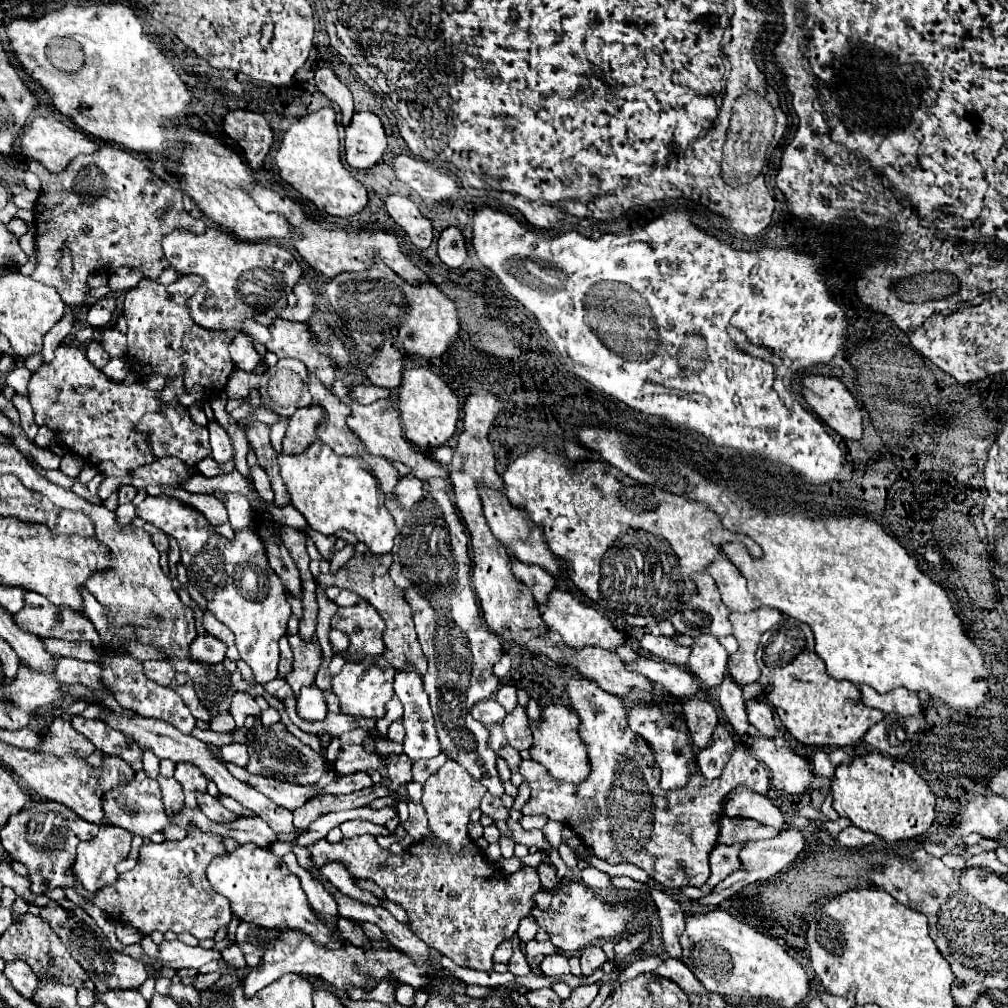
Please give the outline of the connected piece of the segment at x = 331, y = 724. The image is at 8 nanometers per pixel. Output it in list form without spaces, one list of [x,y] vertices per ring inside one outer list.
[[[328,713],[324,721],[318,721],[318,723],[304,723],[304,721],[300,721],[298,725],[306,733],[322,733],[322,731],[328,731],[330,735],[342,735],[342,733],[352,731],[356,727],[360,727],[364,731],[370,731],[370,729],[374,729],[374,723],[376,721],[370,721],[370,719],[358,721],[356,717],[348,717],[344,713],[338,713],[338,715],[336,713]]]

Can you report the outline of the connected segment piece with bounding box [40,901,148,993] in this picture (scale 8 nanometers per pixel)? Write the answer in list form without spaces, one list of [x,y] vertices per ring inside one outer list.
[[[48,901],[48,905],[40,909],[40,917],[44,921],[50,921],[50,927],[54,927],[54,933],[58,933],[58,937],[62,939],[70,955],[86,969],[86,973],[90,973],[90,979],[94,981],[100,993],[108,989],[138,989],[138,985],[142,985],[148,979],[144,965],[128,955],[118,953],[102,935],[96,921],[84,909],[80,907],[64,909],[56,901]]]

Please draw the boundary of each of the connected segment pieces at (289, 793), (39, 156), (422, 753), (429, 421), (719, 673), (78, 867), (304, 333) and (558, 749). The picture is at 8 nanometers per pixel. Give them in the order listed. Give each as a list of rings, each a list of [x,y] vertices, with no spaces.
[[[226,765],[226,767],[228,767],[228,771],[230,771],[236,779],[252,785],[254,789],[260,789],[268,799],[276,801],[280,807],[290,809],[290,811],[302,807],[308,799],[314,797],[314,791],[316,791],[316,785],[280,783],[280,781],[276,781],[276,779],[270,779],[270,781],[268,781],[266,777],[250,775],[250,773],[248,773],[246,769],[242,769],[242,767],[236,767],[236,765]]]
[[[38,117],[38,119],[34,119],[24,129],[24,133],[20,135],[18,145],[20,145],[20,155],[24,159],[34,159],[34,161],[42,163],[52,173],[62,171],[74,157],[88,155],[88,153],[94,153],[94,149],[98,149],[96,141],[90,135],[86,135],[86,133],[74,129],[74,127],[68,127],[64,121],[58,121],[54,117]]]
[[[414,669],[396,673],[394,691],[404,705],[404,753],[410,761],[432,759],[440,755],[440,745],[436,737],[434,717],[428,705],[428,697],[422,689],[422,679]]]
[[[416,367],[404,369],[402,385],[398,391],[398,411],[404,425],[404,437],[422,451],[432,451],[434,447],[444,445],[454,433],[460,413],[460,403],[454,391],[430,369]]]
[[[682,635],[676,641],[692,649],[688,667],[698,677],[698,681],[706,687],[718,687],[726,673],[726,661],[728,661],[728,653],[718,643],[718,639],[712,635],[700,635],[696,639]]]
[[[100,827],[100,833],[90,841],[78,845],[78,855],[74,861],[74,875],[82,887],[90,893],[100,891],[106,885],[114,885],[118,873],[116,865],[126,859],[130,851],[132,835],[122,827]]]
[[[274,319],[270,333],[272,333],[272,341],[266,345],[268,351],[276,353],[278,357],[292,357],[302,361],[308,367],[308,371],[316,373],[318,379],[328,389],[332,387],[332,383],[336,381],[332,359],[318,351],[316,339],[312,337],[306,323]]]
[[[548,705],[542,711],[542,719],[530,721],[530,729],[534,735],[534,747],[530,749],[530,755],[534,761],[542,763],[548,773],[560,781],[568,781],[568,783],[582,783],[588,773],[590,773],[590,761],[588,761],[588,753],[586,753],[586,745],[578,735],[578,715],[562,705]]]

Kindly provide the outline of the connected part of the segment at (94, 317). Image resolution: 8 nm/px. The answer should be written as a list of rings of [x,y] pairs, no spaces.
[[[102,297],[88,309],[86,323],[90,327],[104,327],[110,323],[114,313],[116,313],[116,299],[114,297]]]

